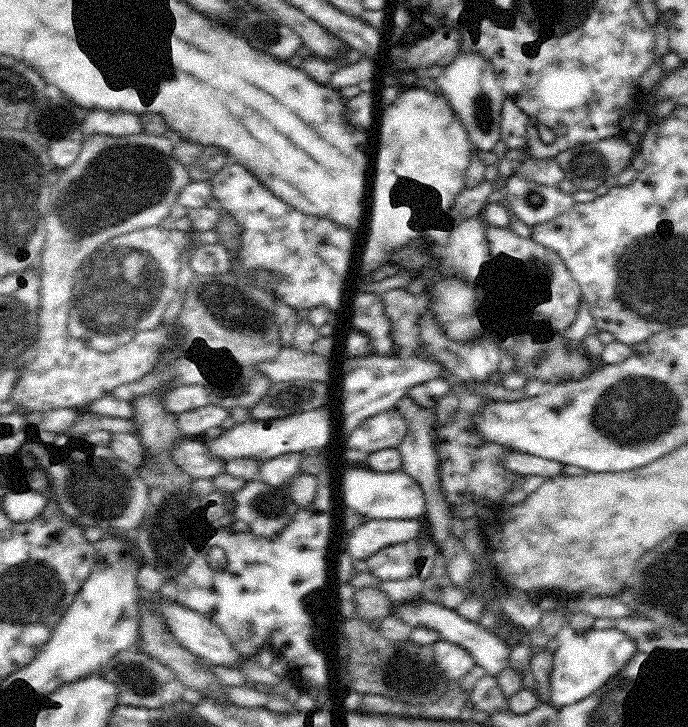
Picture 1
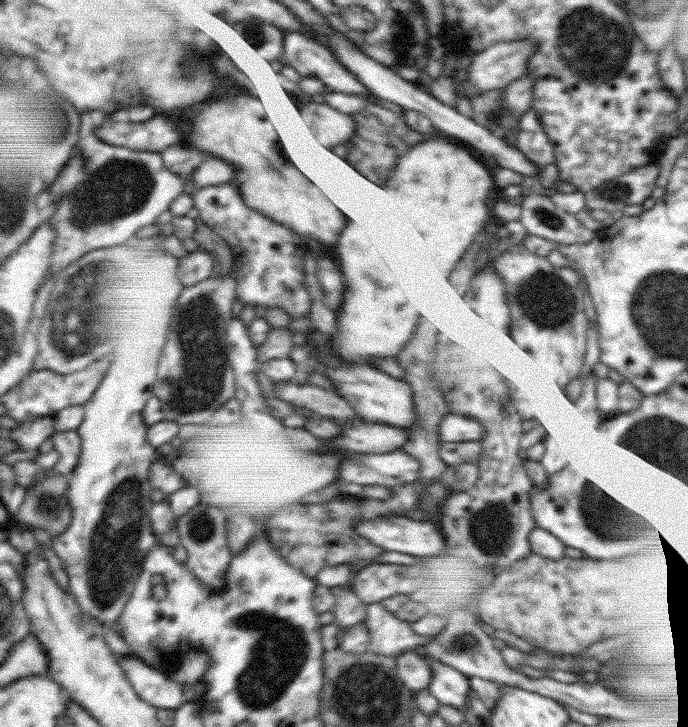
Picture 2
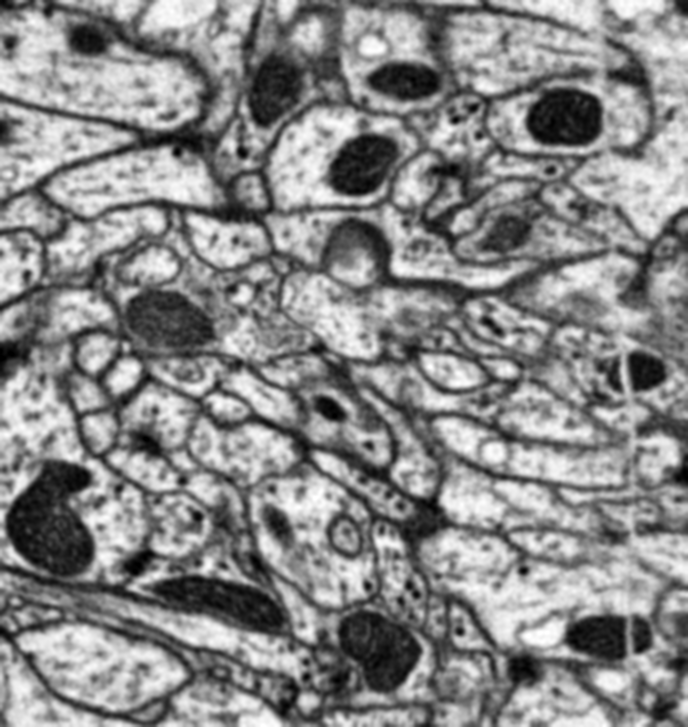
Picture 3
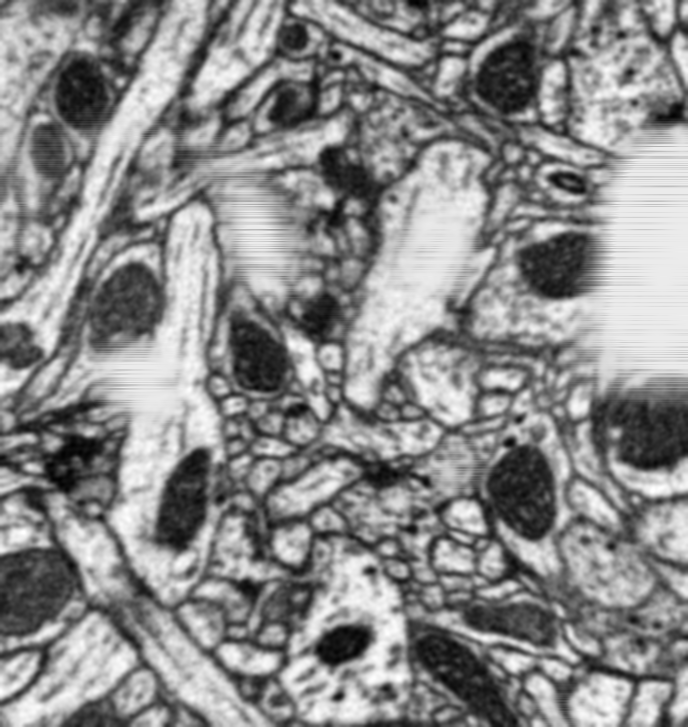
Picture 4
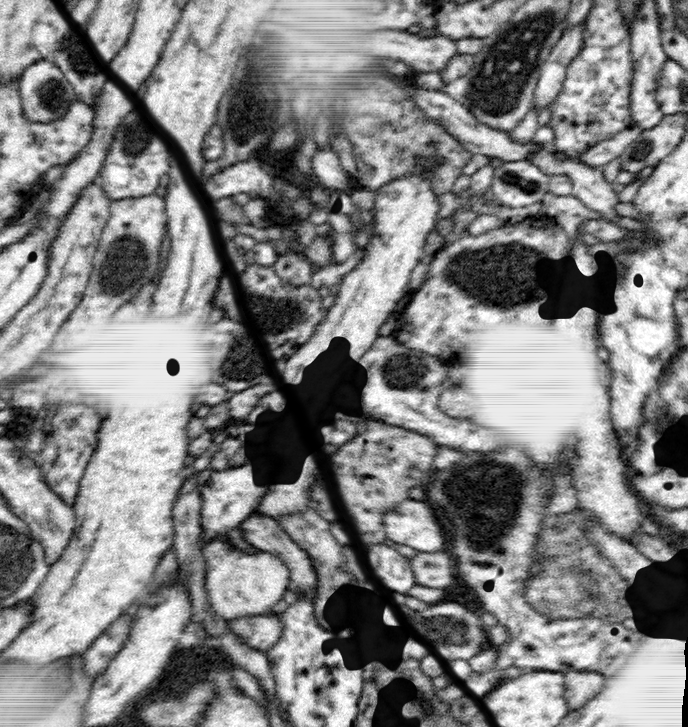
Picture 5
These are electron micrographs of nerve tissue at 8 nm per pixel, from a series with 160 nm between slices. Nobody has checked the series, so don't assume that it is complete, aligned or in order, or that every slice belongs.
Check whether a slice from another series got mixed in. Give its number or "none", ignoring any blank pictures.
3

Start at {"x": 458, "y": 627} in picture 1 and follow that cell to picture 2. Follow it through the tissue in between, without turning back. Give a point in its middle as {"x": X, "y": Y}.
{"x": 449, "y": 687}

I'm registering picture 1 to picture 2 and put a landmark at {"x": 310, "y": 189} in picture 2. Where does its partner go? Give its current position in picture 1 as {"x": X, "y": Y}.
{"x": 348, "y": 158}

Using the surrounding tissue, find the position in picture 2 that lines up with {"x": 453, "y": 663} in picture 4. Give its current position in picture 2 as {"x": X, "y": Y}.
{"x": 370, "y": 691}

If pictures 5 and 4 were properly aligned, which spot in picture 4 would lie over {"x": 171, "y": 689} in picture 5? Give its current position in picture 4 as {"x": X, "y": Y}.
{"x": 202, "y": 715}

